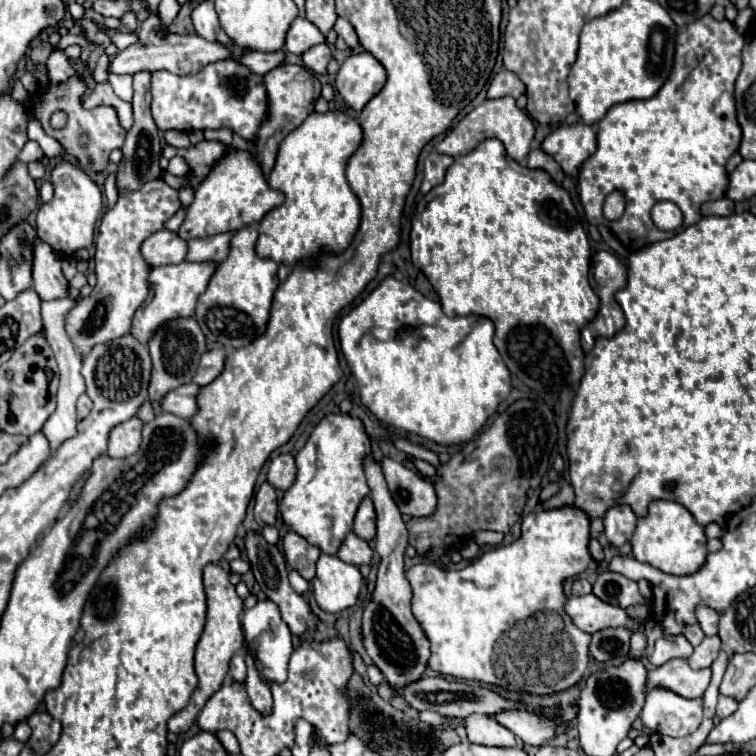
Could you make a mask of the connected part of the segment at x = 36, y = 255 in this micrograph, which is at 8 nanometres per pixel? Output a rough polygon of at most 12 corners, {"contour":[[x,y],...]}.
{"contour":[[39,237],[33,289],[43,301],[67,297],[61,257]]}

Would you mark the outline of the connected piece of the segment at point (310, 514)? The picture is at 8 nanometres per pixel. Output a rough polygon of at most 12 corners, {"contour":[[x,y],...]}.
{"contour":[[327,415],[297,453],[283,523],[337,555],[369,495],[369,437]]}

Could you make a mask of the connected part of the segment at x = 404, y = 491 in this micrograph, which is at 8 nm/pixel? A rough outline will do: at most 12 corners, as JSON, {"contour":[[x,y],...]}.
{"contour":[[389,457],[381,465],[401,513],[427,517],[437,495],[431,483]]}

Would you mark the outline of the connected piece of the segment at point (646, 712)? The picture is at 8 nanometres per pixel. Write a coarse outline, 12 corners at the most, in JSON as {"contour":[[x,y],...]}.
{"contour":[[647,693],[641,721],[669,737],[687,737],[703,717],[701,699]]}

